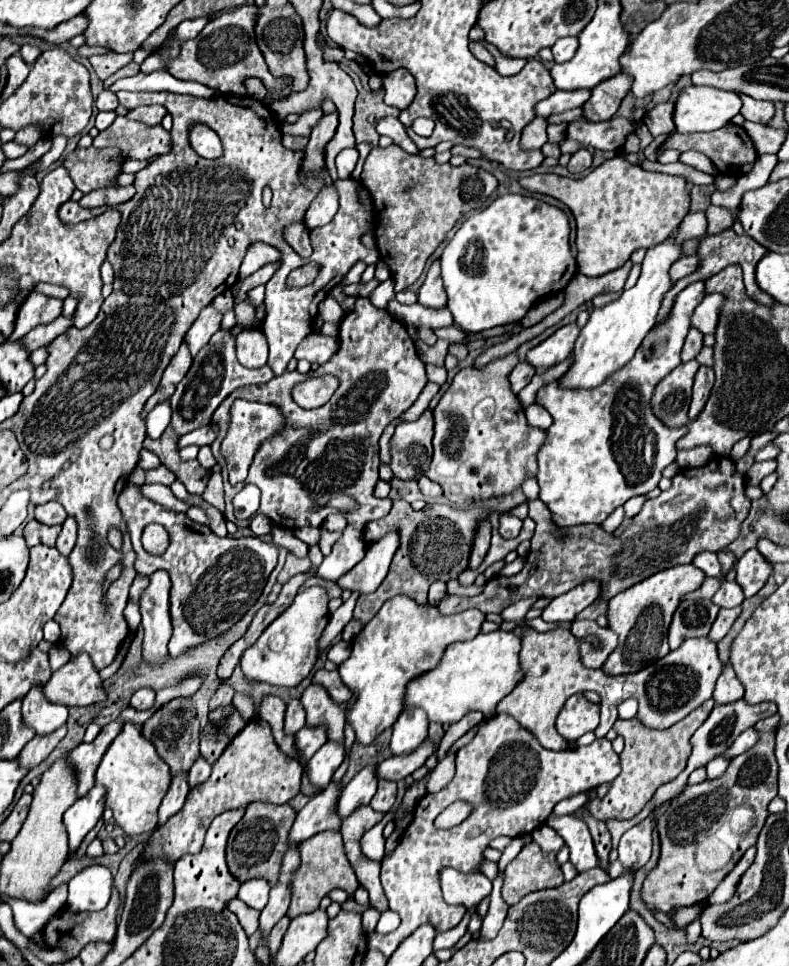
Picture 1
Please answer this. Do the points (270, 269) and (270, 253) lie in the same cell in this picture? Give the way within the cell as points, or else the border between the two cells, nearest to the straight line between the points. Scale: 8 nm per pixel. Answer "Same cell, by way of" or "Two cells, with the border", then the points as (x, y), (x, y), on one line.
Two cells, with the border (238, 279), (247, 279), (252, 273), (264, 267), (264, 265), (279, 261)

